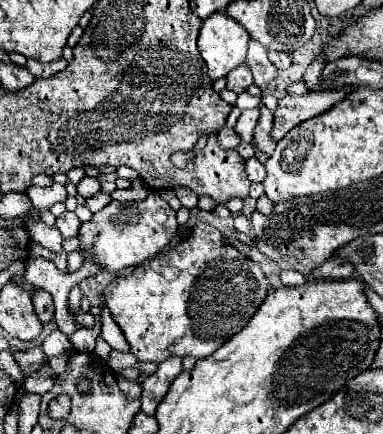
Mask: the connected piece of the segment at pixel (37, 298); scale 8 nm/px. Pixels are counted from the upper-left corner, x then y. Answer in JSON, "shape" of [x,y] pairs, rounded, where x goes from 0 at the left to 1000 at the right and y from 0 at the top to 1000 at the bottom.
{"shape":[[[99,666],[99,671],[89,675],[84,694],[89,694],[94,726],[104,730],[104,740],[110,740],[110,744],[120,744],[120,740],[136,740],[136,735],[141,735],[141,689],[136,689],[136,680],[131,680],[125,671]]]}

